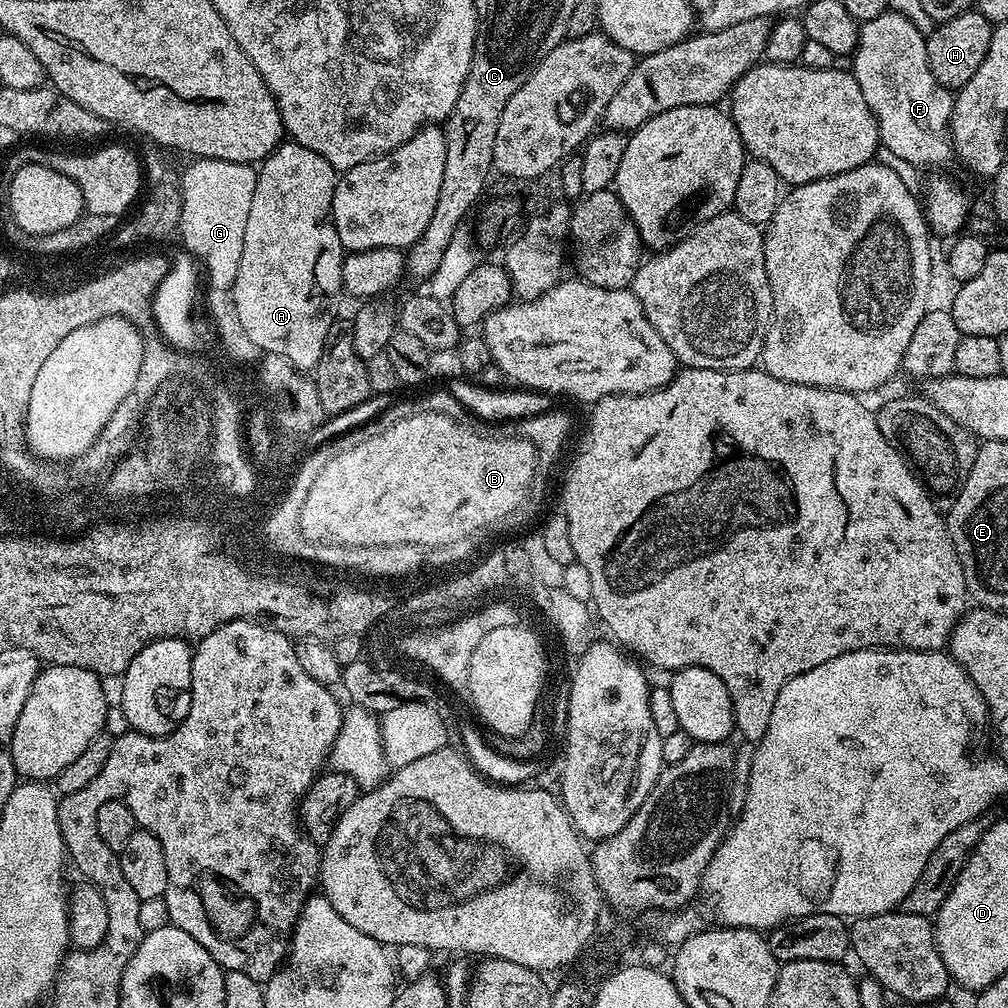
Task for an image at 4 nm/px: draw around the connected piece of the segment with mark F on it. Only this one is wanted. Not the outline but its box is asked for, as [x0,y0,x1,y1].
[850,11,954,168]

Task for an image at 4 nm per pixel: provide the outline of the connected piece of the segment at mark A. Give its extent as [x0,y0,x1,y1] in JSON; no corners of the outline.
[236,142,345,370]

